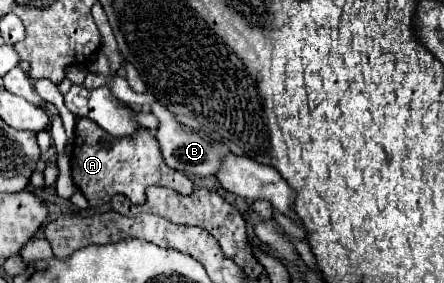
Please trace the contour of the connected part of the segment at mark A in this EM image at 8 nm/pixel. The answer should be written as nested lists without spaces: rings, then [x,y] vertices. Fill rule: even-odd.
[[[78,117],[76,119],[76,139],[74,139],[74,145],[72,145],[72,157],[70,157],[70,163],[72,163],[72,179],[76,183],[76,187],[84,193],[84,197],[88,199],[90,207],[96,207],[96,205],[102,205],[102,203],[108,203],[112,195],[116,193],[122,193],[126,195],[132,203],[136,205],[142,205],[146,195],[146,187],[150,185],[162,185],[162,187],[170,187],[182,195],[188,195],[192,193],[194,189],[194,183],[180,171],[172,171],[166,163],[164,163],[164,157],[160,155],[160,145],[156,143],[156,137],[152,131],[144,131],[144,127],[140,131],[136,131],[136,135],[130,135],[126,139],[116,139],[114,135],[108,135],[106,131],[98,131],[98,125],[92,121],[92,119],[84,119],[84,117]]]

